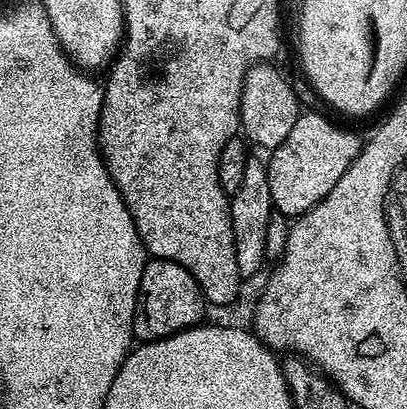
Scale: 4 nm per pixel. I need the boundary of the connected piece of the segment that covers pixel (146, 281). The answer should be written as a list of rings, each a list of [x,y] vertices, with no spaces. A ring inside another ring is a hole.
[[[151,258],[140,277],[140,289],[134,314],[134,339],[149,341],[175,335],[189,327],[197,327],[203,322],[202,314],[208,310],[206,296],[203,295],[196,277],[176,265],[176,261]]]

